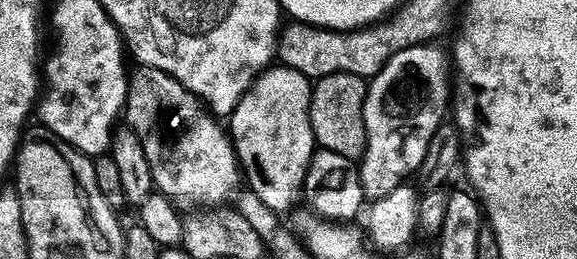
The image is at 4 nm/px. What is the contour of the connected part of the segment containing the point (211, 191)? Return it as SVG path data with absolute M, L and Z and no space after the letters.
M136 63L130 69L127 77L127 102L125 105L125 120L133 131L139 136L141 146L145 150L145 162L149 162L149 170L151 171L152 185L163 195L179 200L196 200L196 205L199 206L219 206L224 203L223 200L231 192L231 187L235 184L235 179L240 179L241 169L239 166L239 160L235 156L235 147L231 144L231 137L225 131L218 119L212 116L210 111L205 110L204 105L201 103L199 97L193 95L193 93L185 86L181 86L181 82L177 82L177 78L173 78L169 74L165 74L165 70L157 70L157 66L149 66L148 64Z

